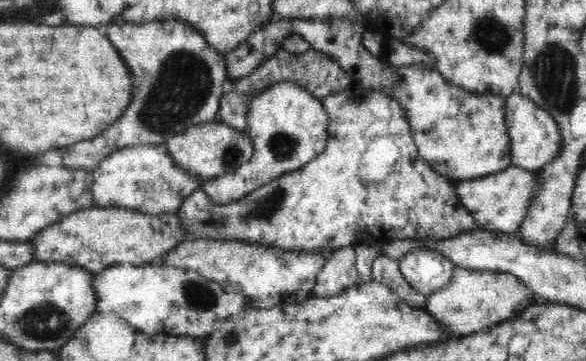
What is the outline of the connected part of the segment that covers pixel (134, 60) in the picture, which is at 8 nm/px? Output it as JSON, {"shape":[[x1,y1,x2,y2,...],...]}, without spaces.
{"shape":[[172,18,143,24,128,22,126,25,108,25,108,37,114,47,120,51,122,59,132,71,134,77,134,99,128,111,102,135,90,141,76,143,72,147,62,149,62,161,66,167,93,171,93,169,114,151,122,147,162,145,174,135,178,135,191,125,217,121,222,99,224,81,228,78,224,56,216,51,204,39,198,30,188,22]]}

